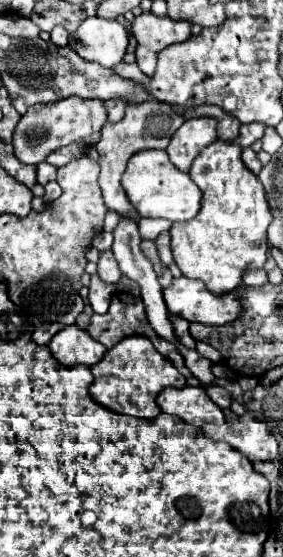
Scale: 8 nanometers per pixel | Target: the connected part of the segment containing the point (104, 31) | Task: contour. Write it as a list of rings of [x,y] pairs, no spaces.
[[[92,16],[70,34],[70,48],[74,48],[84,60],[92,60],[104,68],[112,68],[122,62],[128,46],[126,28],[116,20],[104,20]]]

